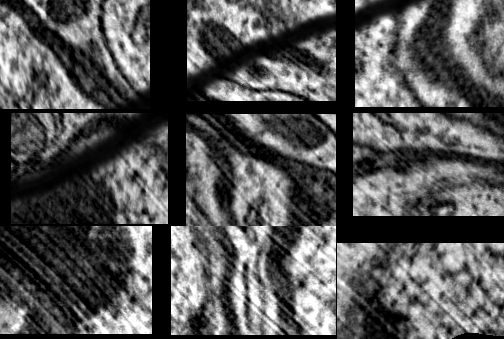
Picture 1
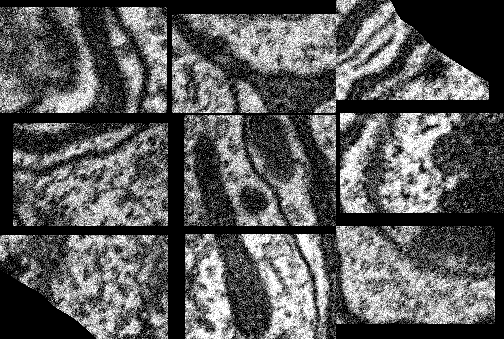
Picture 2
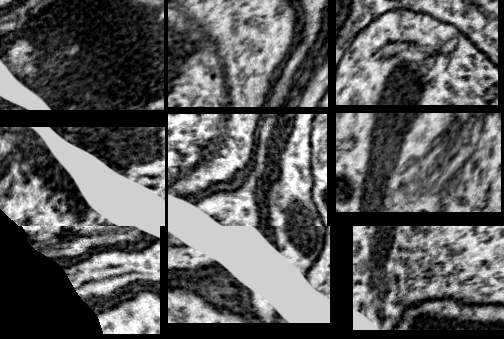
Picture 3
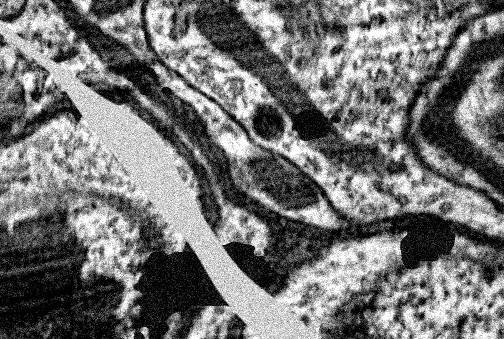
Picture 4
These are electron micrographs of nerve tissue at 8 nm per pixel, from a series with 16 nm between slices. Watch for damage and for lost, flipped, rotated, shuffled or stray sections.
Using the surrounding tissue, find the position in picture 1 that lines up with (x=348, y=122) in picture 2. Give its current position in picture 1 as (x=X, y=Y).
(x=232, y=201)

